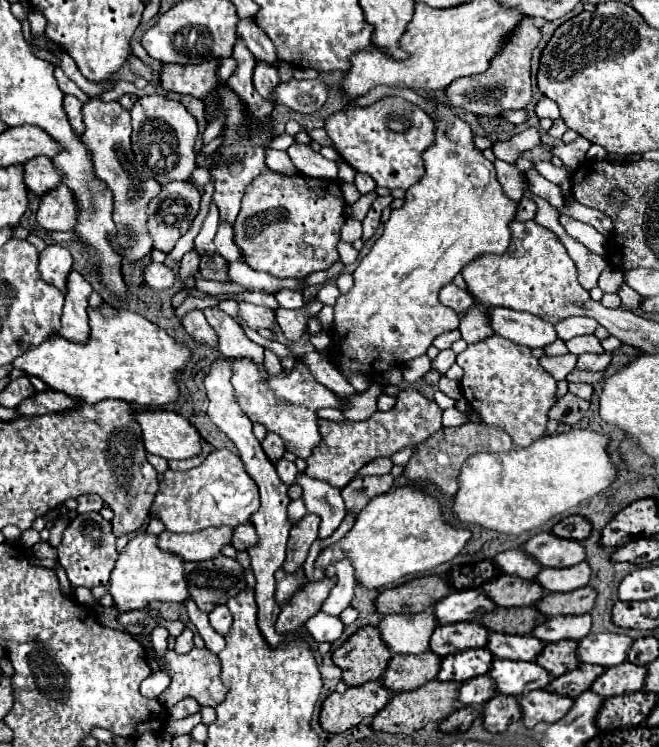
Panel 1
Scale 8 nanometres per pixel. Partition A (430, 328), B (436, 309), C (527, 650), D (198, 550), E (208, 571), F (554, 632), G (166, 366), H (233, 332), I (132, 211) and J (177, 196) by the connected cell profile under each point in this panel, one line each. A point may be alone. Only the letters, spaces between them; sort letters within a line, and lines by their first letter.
A B
C
D
E
F
G
H
I
J

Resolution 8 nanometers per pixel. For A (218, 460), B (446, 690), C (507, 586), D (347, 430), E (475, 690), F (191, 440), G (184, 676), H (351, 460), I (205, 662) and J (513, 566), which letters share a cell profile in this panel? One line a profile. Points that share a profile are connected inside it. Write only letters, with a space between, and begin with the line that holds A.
A
B
C
D H
E
F
G I
J

